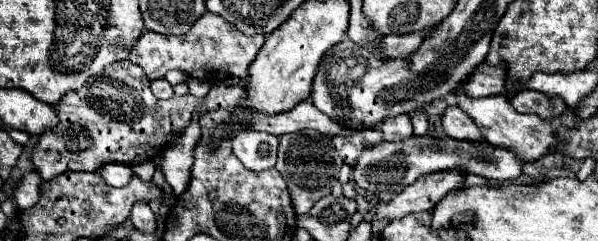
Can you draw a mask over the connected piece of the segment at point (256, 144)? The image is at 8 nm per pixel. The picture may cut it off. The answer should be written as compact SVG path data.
M241 129L233 135L233 153L251 171L265 171L275 167L279 139L269 133Z

